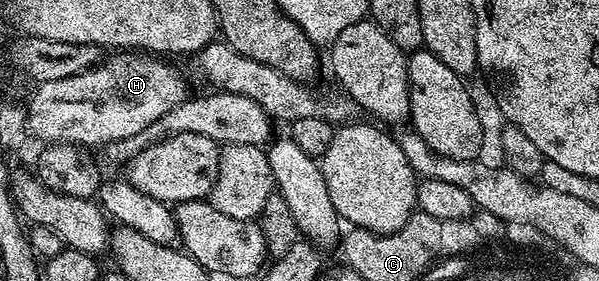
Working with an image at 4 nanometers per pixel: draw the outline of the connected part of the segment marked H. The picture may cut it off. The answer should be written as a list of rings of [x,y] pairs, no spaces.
[[[113,53],[104,61],[89,67],[83,73],[73,77],[63,77],[59,81],[47,81],[36,88],[33,100],[27,103],[27,127],[39,138],[50,143],[76,143],[86,149],[96,148],[96,143],[108,145],[135,137],[135,133],[143,133],[147,125],[159,121],[175,105],[179,105],[187,97],[185,79],[161,57],[150,57],[145,53]]]

